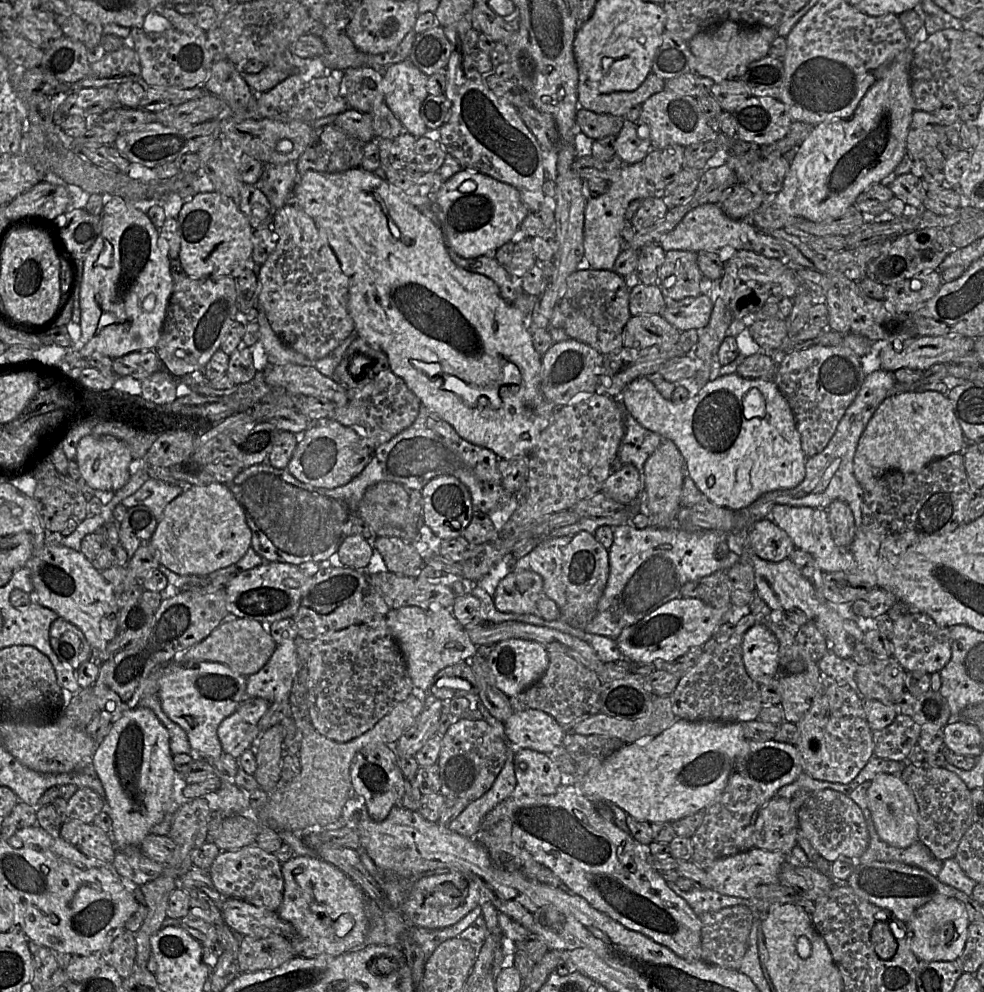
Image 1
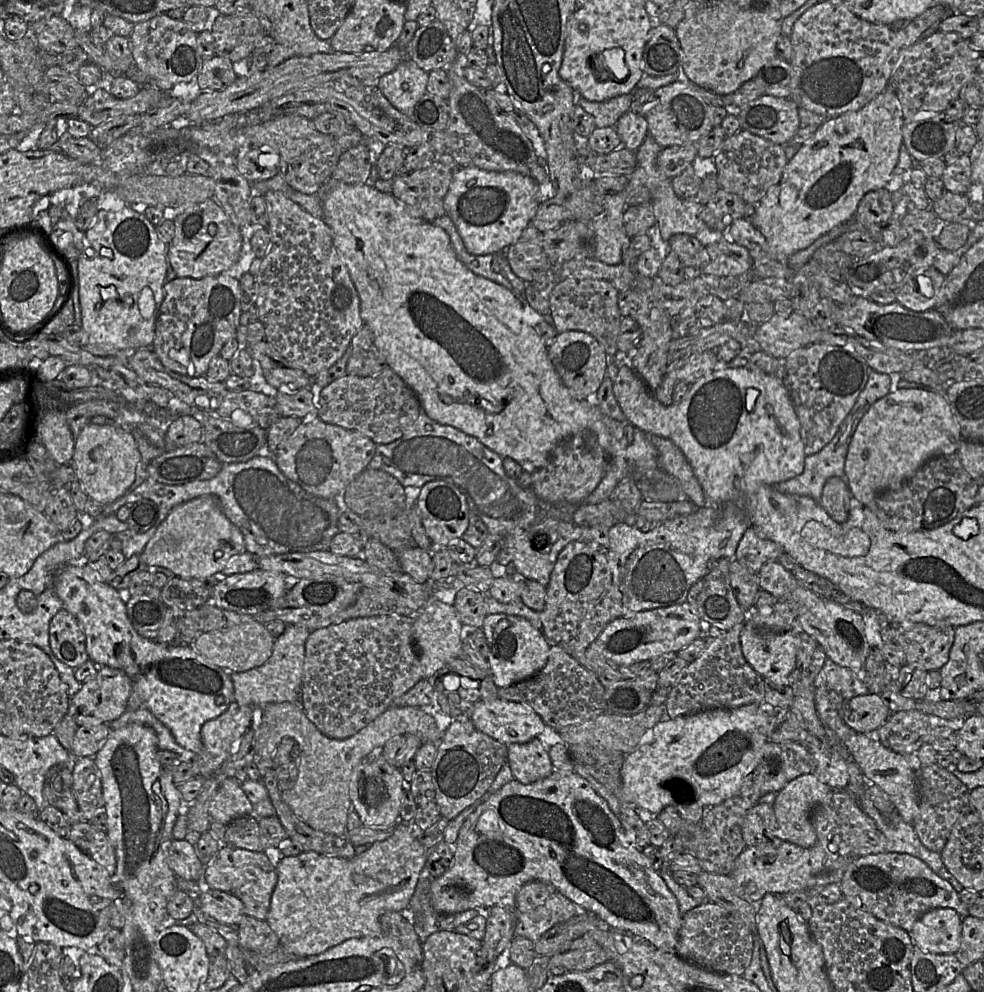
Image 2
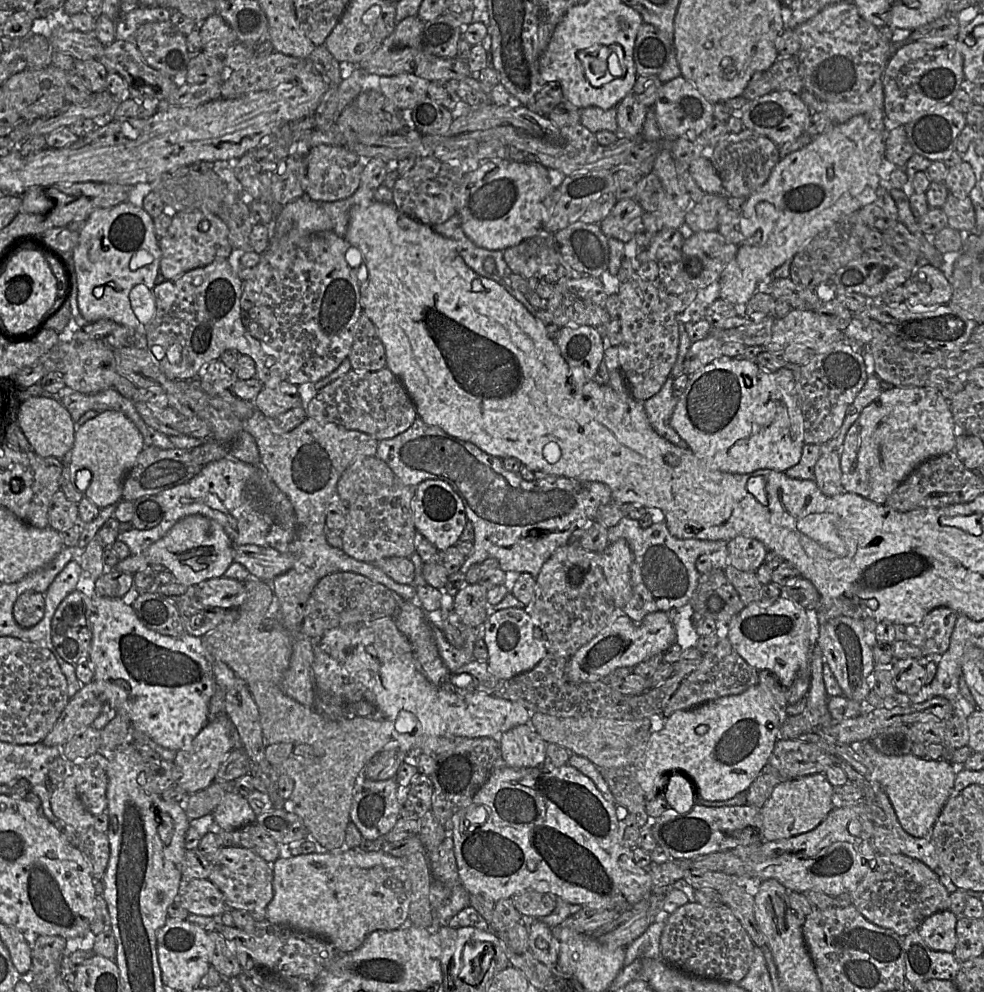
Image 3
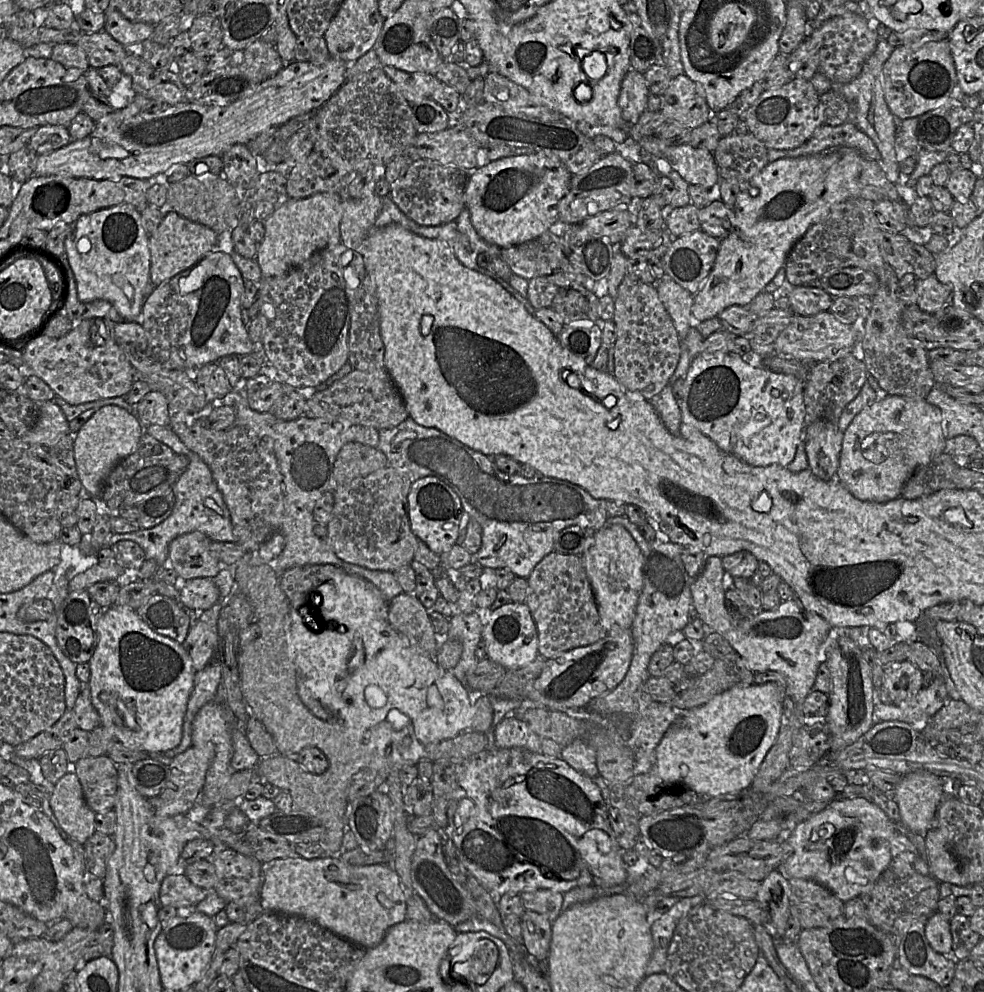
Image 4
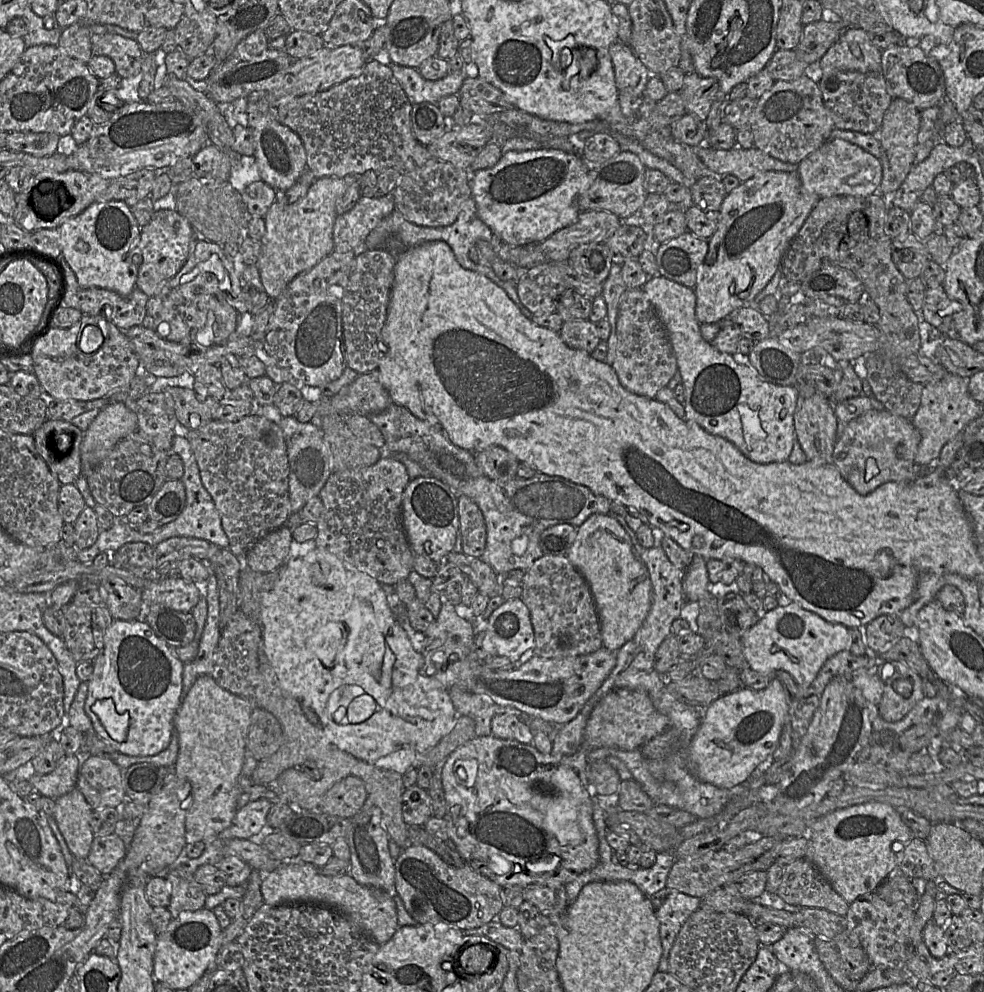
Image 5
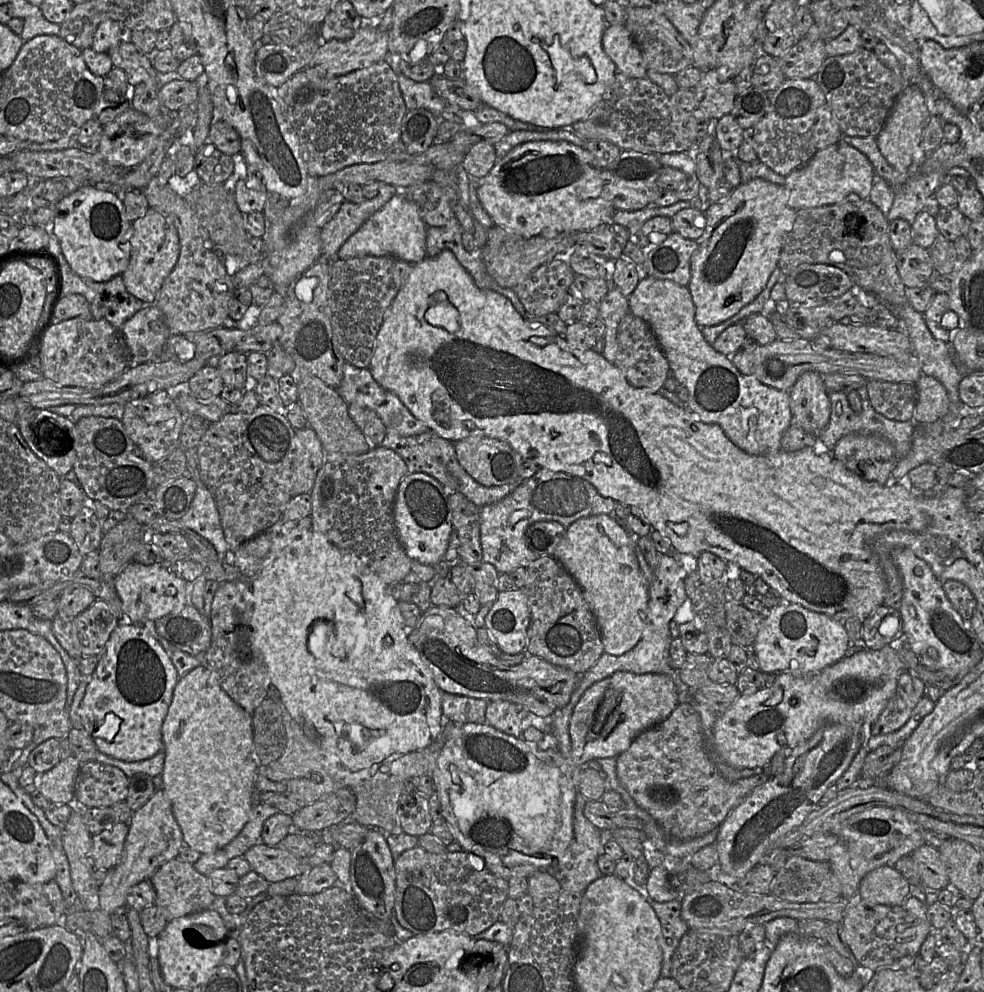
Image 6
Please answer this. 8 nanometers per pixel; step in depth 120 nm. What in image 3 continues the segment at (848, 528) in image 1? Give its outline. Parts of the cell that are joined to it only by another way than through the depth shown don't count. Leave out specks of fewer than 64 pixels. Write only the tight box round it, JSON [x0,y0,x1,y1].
[814,452,847,497]

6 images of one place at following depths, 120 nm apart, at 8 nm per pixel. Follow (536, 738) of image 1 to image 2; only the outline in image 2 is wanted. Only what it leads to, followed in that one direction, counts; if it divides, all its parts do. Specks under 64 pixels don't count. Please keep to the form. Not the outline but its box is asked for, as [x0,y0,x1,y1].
[469,697,547,745]

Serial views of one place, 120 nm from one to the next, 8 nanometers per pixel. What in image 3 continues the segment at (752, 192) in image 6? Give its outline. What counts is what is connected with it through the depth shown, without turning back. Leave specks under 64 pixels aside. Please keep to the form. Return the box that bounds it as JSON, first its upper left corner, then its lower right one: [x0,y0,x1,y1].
[677,115,886,325]

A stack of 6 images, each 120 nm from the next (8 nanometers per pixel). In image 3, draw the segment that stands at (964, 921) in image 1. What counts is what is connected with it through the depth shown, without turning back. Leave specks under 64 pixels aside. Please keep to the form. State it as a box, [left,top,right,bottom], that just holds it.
[916,910,957,953]

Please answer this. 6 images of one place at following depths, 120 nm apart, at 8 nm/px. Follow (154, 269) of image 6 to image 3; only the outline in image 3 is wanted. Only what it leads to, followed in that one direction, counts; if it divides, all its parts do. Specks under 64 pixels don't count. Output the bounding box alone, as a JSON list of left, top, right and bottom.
[159,210,232,280]

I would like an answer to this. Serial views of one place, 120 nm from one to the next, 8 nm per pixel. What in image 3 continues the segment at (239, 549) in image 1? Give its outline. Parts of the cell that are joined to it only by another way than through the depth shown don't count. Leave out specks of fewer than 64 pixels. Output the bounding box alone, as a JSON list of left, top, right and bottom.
[108,514,234,586]

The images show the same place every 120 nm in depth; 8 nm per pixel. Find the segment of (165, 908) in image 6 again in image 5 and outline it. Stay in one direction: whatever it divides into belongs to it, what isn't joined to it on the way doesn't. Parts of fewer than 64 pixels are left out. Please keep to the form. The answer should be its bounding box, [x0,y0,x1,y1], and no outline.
[166,866,207,918]

